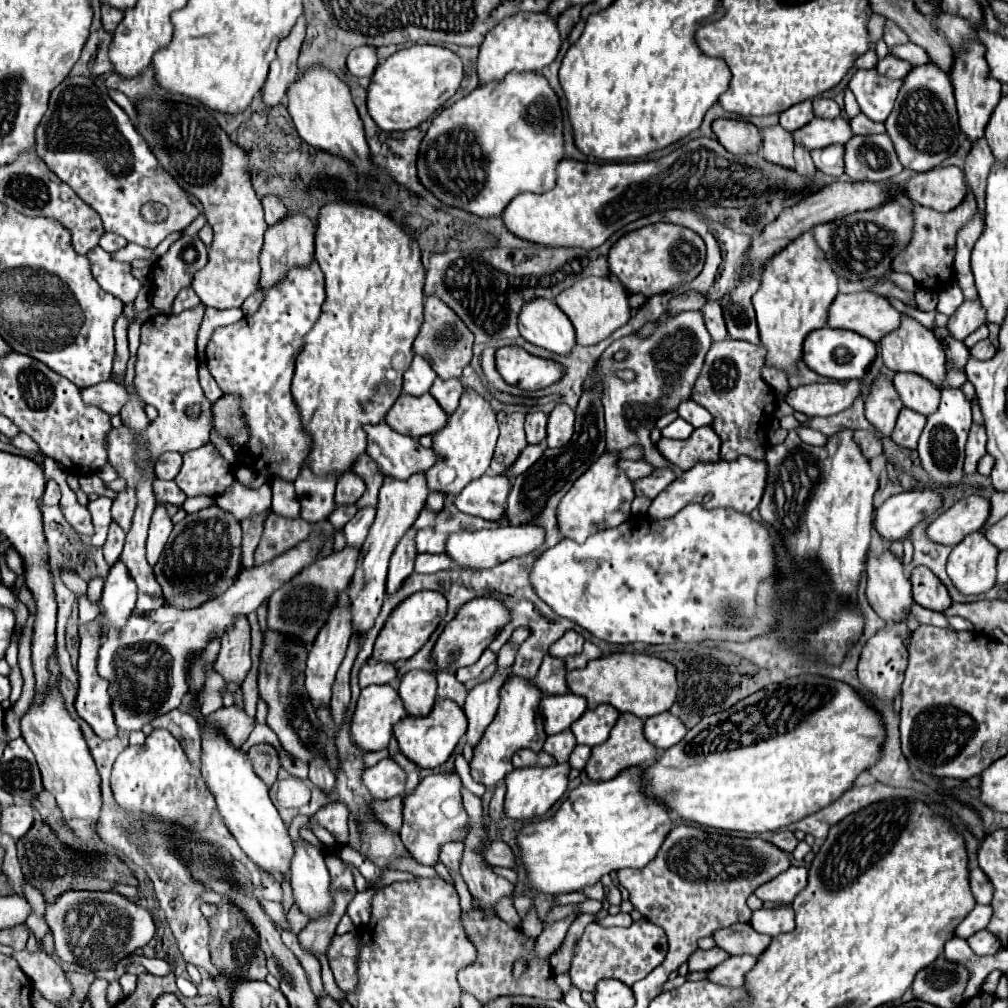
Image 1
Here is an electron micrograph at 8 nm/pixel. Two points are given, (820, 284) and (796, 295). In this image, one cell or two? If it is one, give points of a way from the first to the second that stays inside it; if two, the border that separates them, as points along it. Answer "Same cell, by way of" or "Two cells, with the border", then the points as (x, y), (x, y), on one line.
Same cell, by way of (812, 295)

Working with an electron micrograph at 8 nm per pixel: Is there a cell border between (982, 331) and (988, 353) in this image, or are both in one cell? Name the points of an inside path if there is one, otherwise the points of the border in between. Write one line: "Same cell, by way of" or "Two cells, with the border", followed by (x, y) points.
Two cells, with the border (969, 350), (972, 349), (972, 347), (974, 347), (976, 343), (979, 343), (980, 341), (989, 338)

